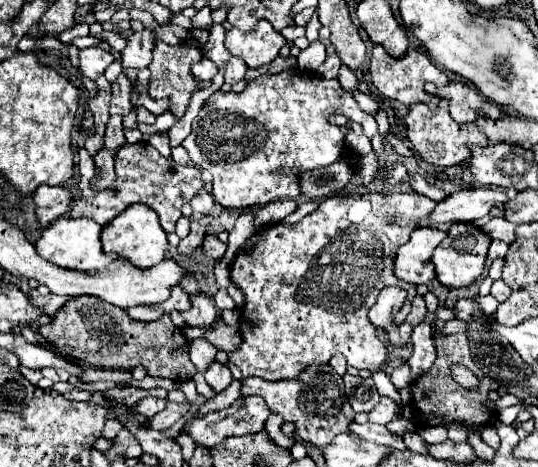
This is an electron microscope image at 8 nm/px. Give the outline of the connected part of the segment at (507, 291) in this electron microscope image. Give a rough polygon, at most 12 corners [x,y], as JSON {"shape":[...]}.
{"shape":[[495,280],[491,296],[505,302],[511,296],[511,288],[503,280]]}

